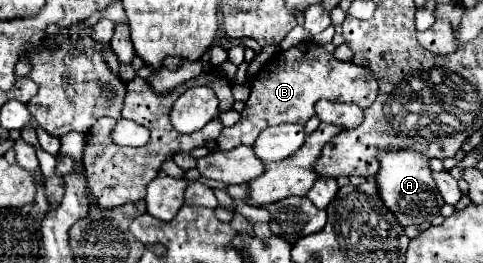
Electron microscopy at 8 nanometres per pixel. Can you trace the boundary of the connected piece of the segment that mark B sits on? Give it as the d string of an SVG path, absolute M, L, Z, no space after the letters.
M300 43L288 51L280 51L270 59L270 65L264 67L250 85L250 97L240 113L240 121L232 127L224 127L218 137L218 149L230 151L238 145L254 145L256 137L272 125L280 123L298 123L306 125L306 121L314 115L314 105L320 99L358 103L362 109L374 103L378 97L378 81L370 69L354 63L340 61L332 57L332 53L324 51L318 43Z

